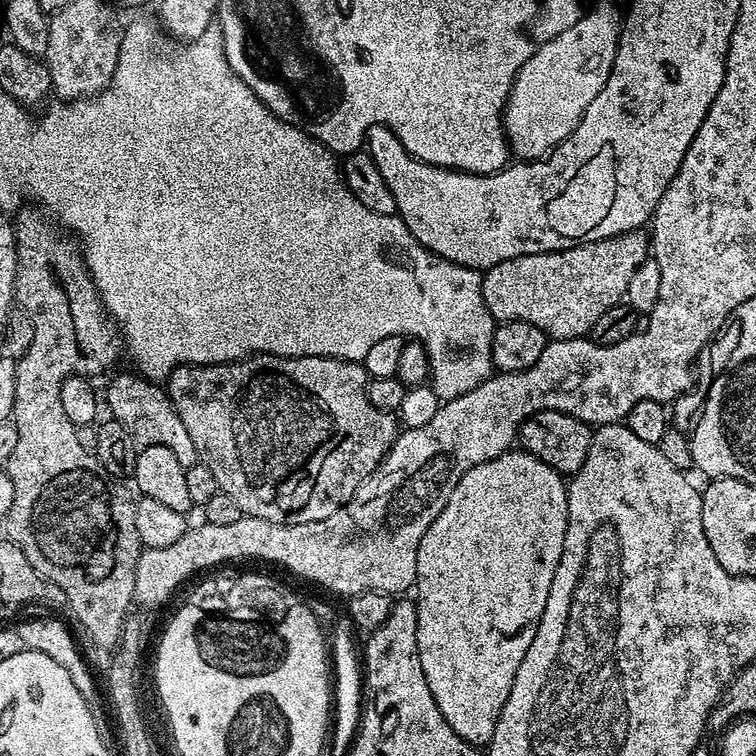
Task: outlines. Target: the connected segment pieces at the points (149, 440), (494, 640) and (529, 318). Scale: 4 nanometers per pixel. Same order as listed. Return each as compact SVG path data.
M132 370L124 372L109 382L106 408L112 411L109 412L111 419L118 420L122 426L126 426L126 430L136 440L137 445L166 446L166 450L172 451L178 457L178 462L182 462L185 470L197 467L194 442L190 438L186 426L182 426L182 418L178 418L167 391L159 383L146 380Z
M509 450L498 458L466 470L458 486L454 486L454 494L450 494L450 502L446 502L442 514L438 514L430 530L422 534L414 585L414 603L418 610L418 658L422 658L422 674L426 674L430 694L434 694L434 702L438 702L438 710L442 710L442 718L450 722L450 730L454 730L454 734L458 734L458 738L467 744L486 746L494 734L494 726L498 726L498 714L502 714L502 706L506 706L506 698L510 698L514 674L518 674L518 666L522 666L522 658L526 658L526 650L530 650L530 642L534 642L538 622L546 610L546 598L550 598L550 582L554 582L554 570L558 570L558 562L562 558L567 525L568 486L565 477L528 452Z
M637 230L634 232L623 232L617 236L610 238L602 238L598 242L586 242L579 244L573 248L563 248L557 252L543 252L542 254L526 254L518 258L510 258L506 262L498 262L494 267L487 269L483 273L484 281L482 282L482 298L486 302L486 306L490 310L492 319L497 322L511 322L513 320L521 320L522 322L530 322L534 326L538 326L538 330L542 330L544 335L554 340L578 340L587 337L591 333L598 318L610 310L616 304L621 303L628 295L628 287L630 286L630 278L634 275L634 270L638 270L638 266L642 266L644 260L650 256L650 236L647 231Z

